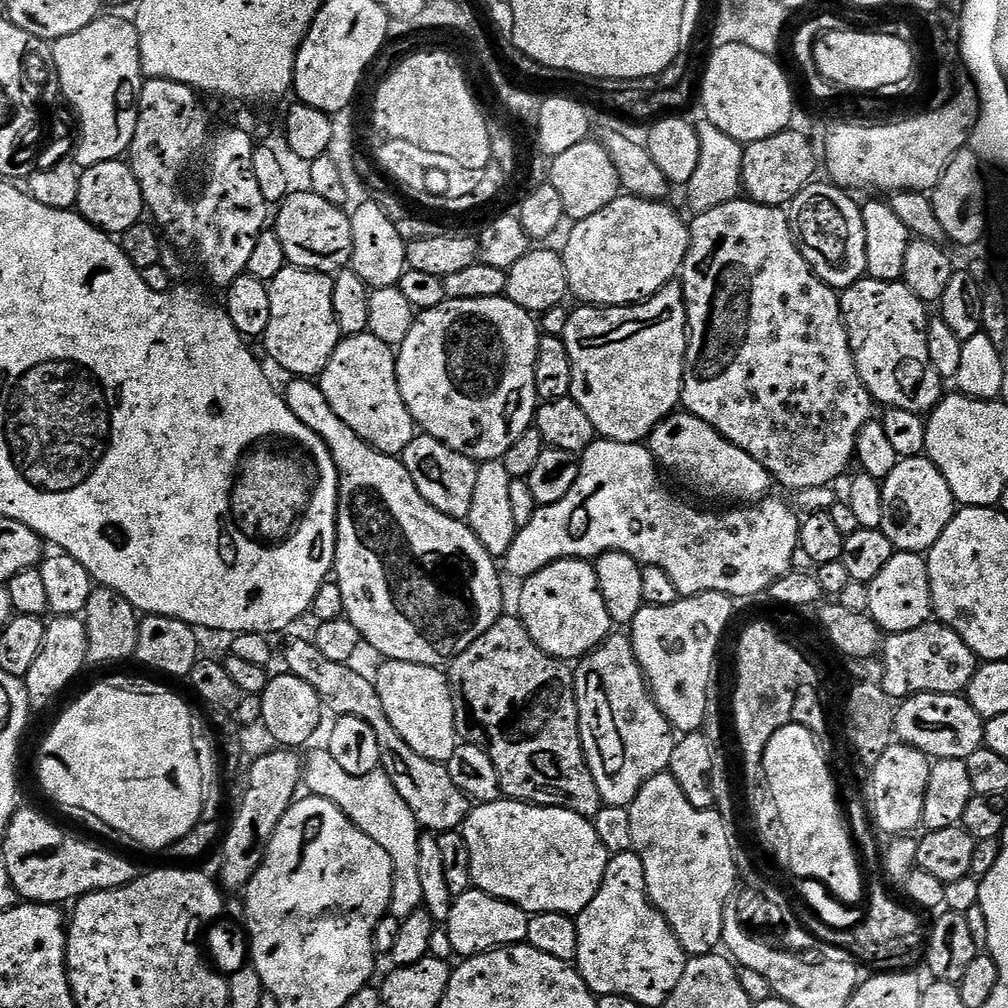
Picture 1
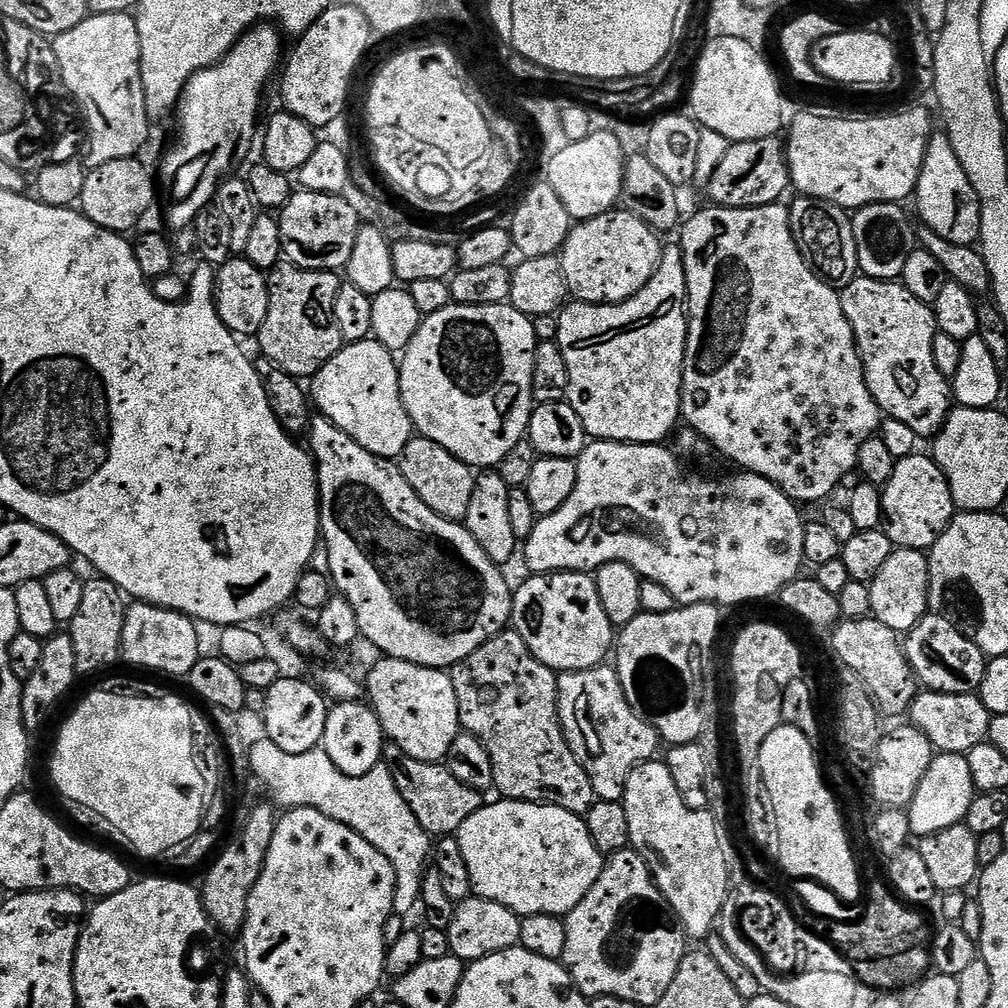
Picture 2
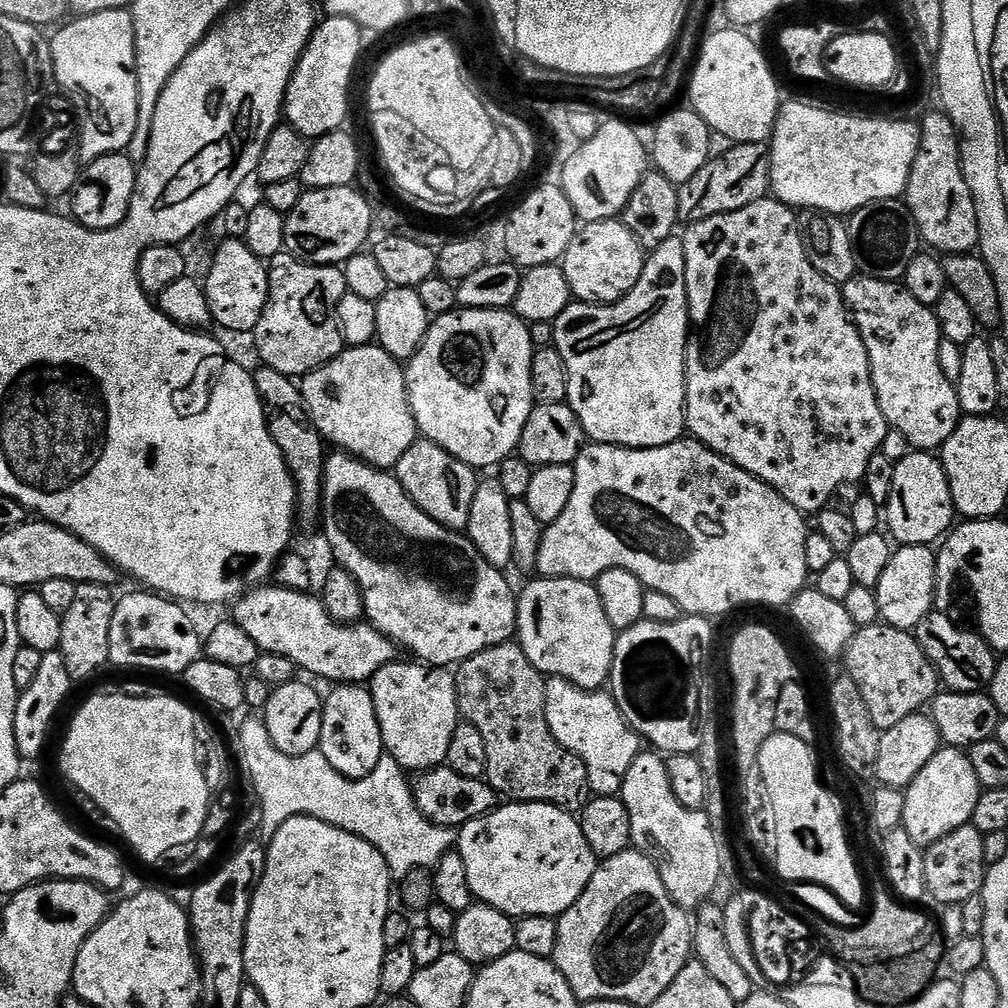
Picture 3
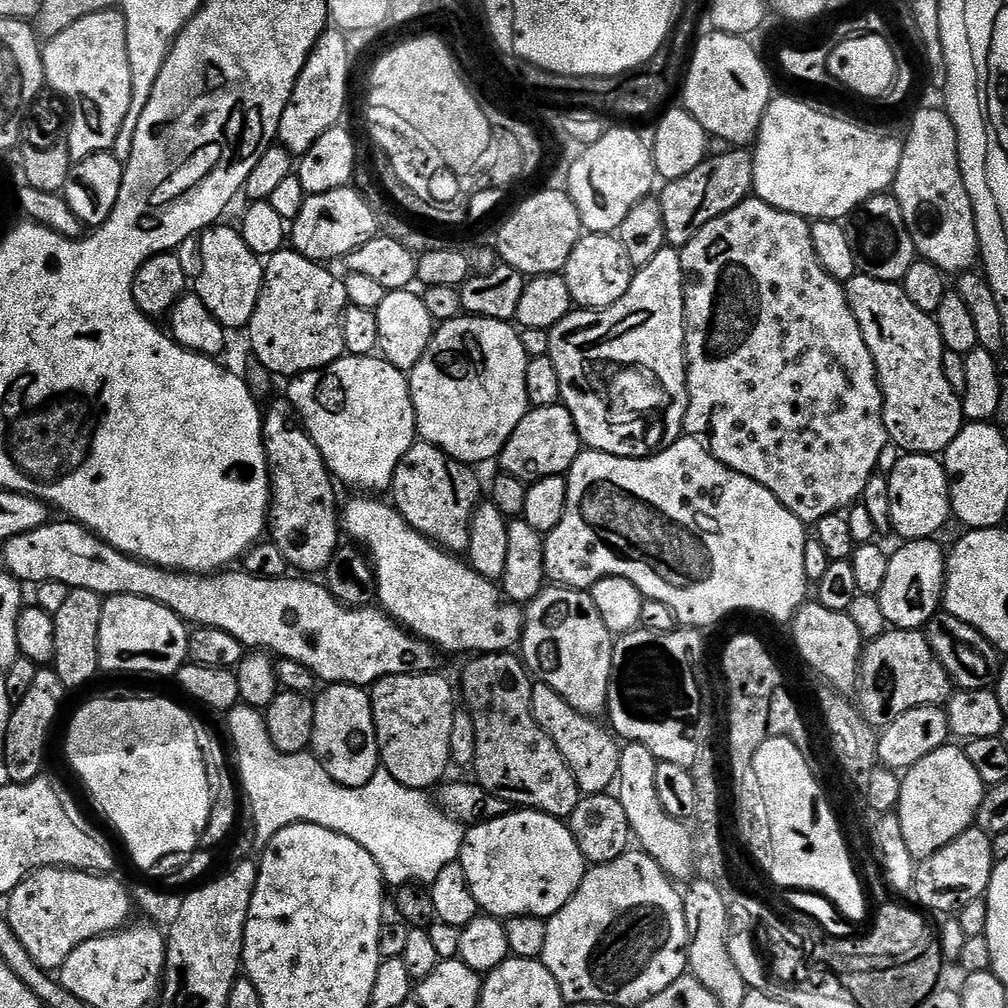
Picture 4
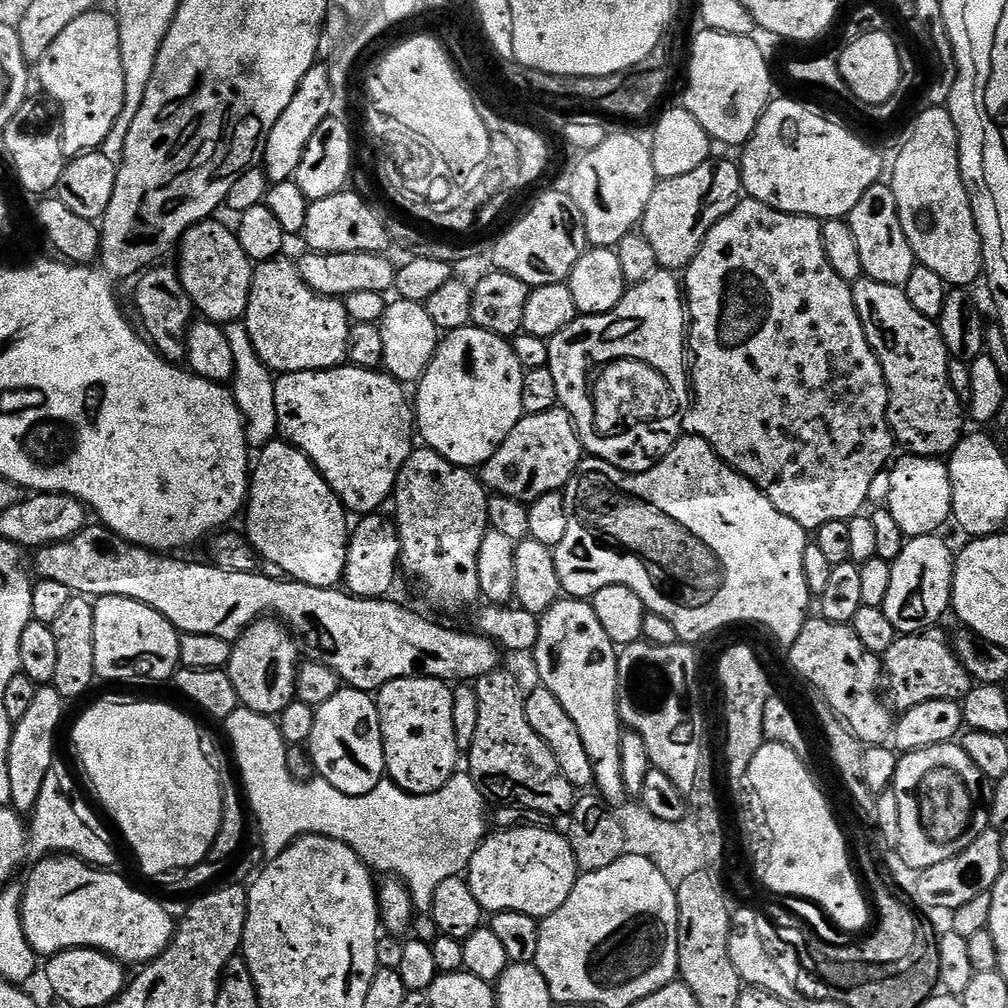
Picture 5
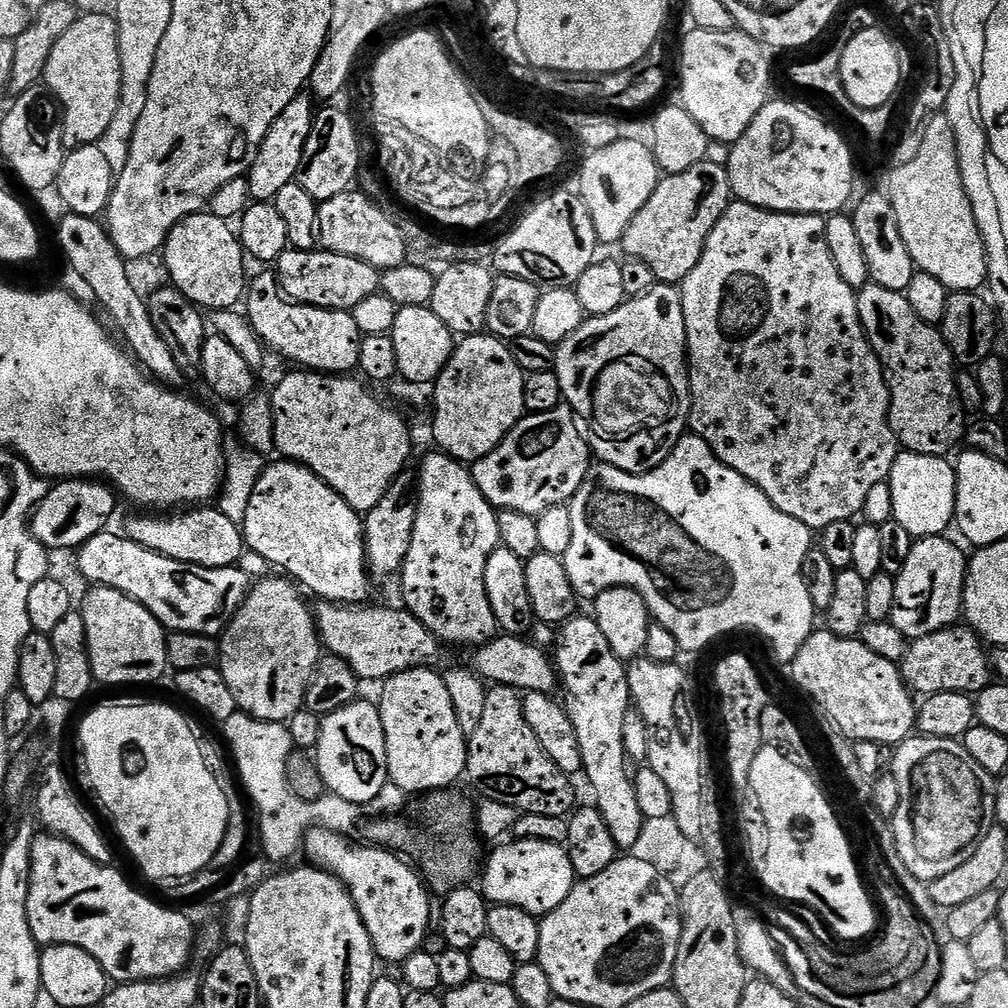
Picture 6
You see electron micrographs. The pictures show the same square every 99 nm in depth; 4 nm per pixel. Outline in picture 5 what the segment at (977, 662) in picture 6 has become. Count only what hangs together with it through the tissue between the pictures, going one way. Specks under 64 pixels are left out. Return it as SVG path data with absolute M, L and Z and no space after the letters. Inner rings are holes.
M900 634L882 655L882 684L888 687L886 704L897 713L918 706L927 700L963 701L964 696L974 687L974 681L958 662L956 653L947 643L944 644L932 634Z

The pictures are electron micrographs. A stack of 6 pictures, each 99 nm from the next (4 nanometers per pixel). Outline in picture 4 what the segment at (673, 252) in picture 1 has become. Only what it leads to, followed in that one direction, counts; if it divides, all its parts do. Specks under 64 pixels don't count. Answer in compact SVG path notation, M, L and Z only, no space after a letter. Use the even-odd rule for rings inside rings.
M602 232L581 235L563 270L573 305L580 310L599 310L614 306L630 290L634 269L626 246L615 235Z

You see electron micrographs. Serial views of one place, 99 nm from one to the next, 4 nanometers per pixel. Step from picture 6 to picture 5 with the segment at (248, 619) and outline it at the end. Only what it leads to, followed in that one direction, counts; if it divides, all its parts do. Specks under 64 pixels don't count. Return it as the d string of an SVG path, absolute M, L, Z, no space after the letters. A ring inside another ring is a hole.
M276 618L255 620L241 632L240 637L232 644L226 671L230 682L234 682L234 690L243 707L272 718L293 702L296 696L296 648L298 652L298 644L291 631Z

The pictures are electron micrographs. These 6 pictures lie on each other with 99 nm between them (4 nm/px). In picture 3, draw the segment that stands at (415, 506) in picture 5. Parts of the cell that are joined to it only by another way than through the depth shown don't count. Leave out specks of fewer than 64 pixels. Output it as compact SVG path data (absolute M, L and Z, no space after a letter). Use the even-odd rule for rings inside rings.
M417 438L397 462L394 475L409 498L430 518L434 518L434 522L446 526L452 532L463 533L467 529L470 506L474 506L478 483L477 473L468 464L442 450L442 446Z

